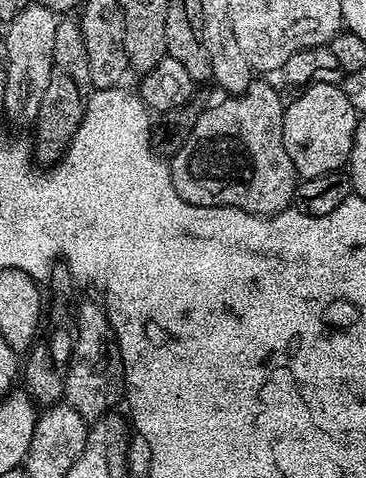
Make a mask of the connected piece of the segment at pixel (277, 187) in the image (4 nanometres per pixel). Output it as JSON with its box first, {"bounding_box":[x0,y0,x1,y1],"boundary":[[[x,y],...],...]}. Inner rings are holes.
{"bounding_box":[169,79,299,216],"boundary":[[[254,79],[247,91],[240,94],[230,95],[228,98],[221,98],[214,108],[206,107],[201,113],[201,117],[195,122],[195,126],[191,130],[191,138],[187,138],[187,142],[178,152],[171,157],[169,164],[169,173],[173,179],[173,185],[178,194],[187,202],[191,202],[195,206],[211,206],[212,208],[238,208],[244,212],[249,212],[253,216],[276,216],[279,212],[284,212],[293,203],[293,191],[297,189],[299,177],[295,166],[291,162],[291,154],[287,154],[287,146],[283,146],[283,118],[285,117],[286,101],[281,100],[281,96],[269,84],[264,84],[264,79]]]}

